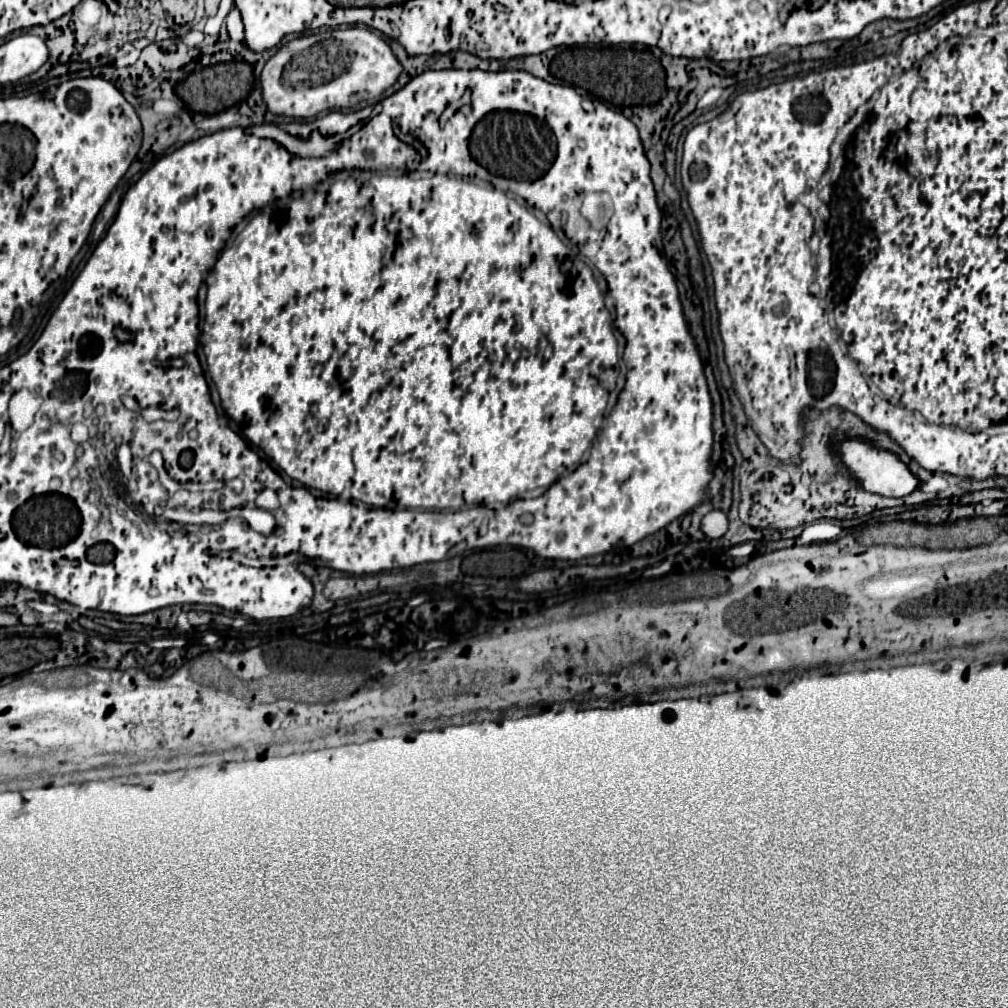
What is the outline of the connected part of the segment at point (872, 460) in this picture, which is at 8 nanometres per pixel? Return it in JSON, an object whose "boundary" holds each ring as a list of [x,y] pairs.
{"boundary":[[[867,437],[863,439],[847,439],[847,443],[839,443],[839,459],[843,459],[843,465],[847,467],[855,487],[863,487],[863,491],[877,493],[883,497],[905,497],[911,491],[919,487],[917,475],[911,473],[907,463],[899,459],[893,451],[875,447],[875,443]]]}

